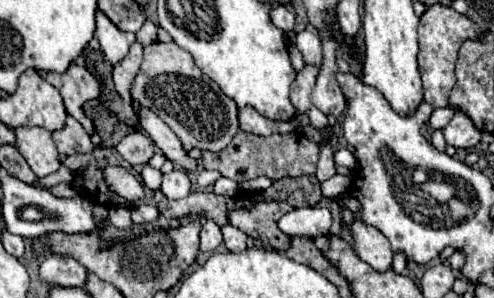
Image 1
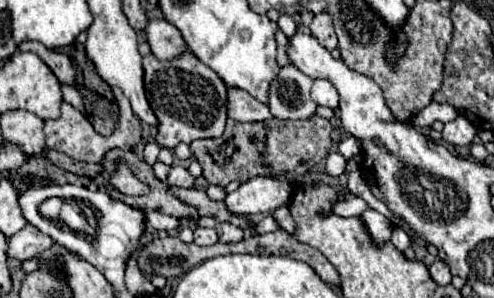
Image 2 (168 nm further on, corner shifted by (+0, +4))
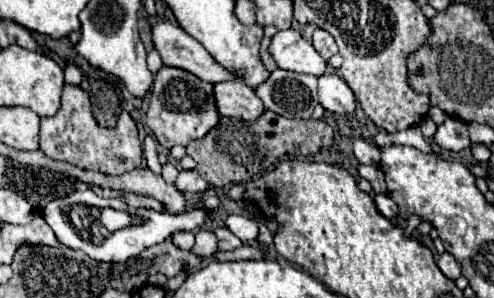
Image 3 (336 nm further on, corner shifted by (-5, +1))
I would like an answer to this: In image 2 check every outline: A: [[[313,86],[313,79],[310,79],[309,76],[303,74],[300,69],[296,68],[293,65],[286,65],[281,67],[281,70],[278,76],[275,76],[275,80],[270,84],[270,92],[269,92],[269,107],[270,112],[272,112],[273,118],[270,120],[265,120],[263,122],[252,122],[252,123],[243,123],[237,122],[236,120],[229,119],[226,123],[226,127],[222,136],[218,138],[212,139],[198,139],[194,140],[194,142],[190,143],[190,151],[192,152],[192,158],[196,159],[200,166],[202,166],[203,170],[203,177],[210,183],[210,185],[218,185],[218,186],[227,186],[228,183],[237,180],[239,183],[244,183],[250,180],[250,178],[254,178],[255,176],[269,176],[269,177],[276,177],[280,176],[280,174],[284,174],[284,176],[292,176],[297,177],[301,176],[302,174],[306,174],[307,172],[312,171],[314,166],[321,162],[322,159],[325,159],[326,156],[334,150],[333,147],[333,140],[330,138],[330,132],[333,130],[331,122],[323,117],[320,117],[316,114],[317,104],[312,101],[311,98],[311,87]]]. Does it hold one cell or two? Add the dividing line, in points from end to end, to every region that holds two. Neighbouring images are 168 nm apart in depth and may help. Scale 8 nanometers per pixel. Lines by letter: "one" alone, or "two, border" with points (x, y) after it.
A: two, border (315, 113), (309, 118), (280, 119), (275, 116), (273, 117)

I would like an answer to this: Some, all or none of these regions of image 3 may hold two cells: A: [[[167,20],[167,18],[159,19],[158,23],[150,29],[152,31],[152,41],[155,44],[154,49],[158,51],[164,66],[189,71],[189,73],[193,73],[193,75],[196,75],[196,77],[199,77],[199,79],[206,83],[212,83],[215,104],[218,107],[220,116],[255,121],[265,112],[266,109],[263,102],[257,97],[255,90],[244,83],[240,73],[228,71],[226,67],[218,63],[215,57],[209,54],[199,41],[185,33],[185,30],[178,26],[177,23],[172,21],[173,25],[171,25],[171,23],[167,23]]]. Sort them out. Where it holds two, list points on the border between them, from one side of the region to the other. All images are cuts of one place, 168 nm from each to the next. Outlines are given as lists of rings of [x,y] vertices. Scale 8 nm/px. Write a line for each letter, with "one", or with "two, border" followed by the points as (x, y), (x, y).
A: two, border (241, 80), (223, 80), (213, 84)

